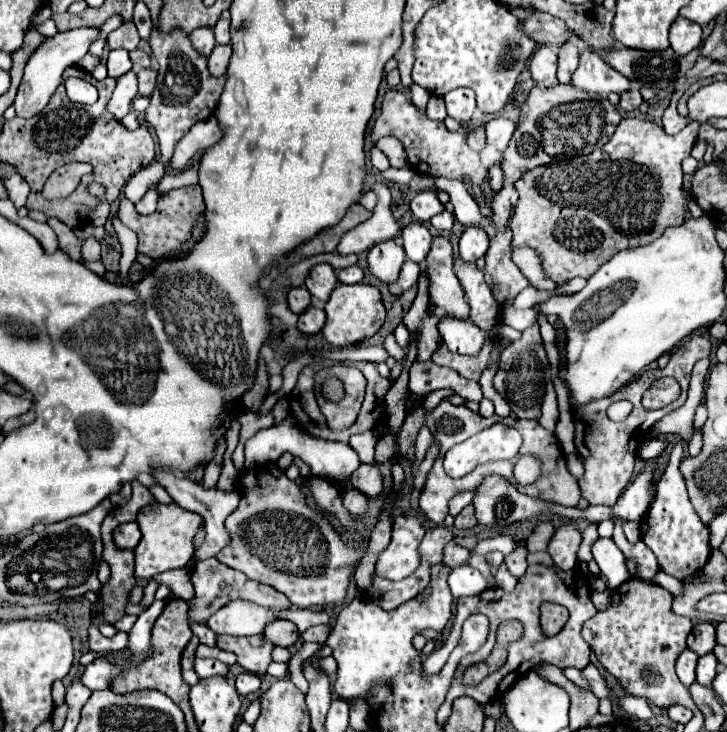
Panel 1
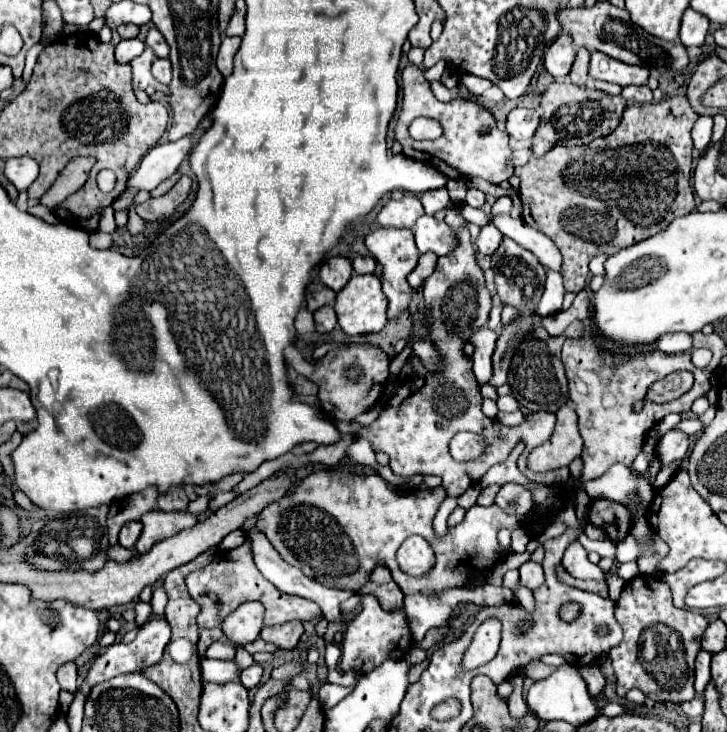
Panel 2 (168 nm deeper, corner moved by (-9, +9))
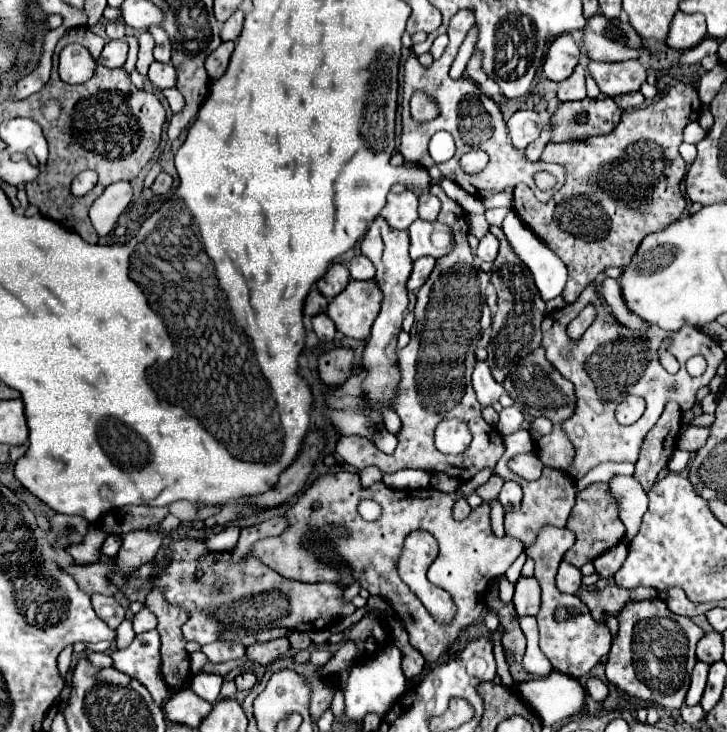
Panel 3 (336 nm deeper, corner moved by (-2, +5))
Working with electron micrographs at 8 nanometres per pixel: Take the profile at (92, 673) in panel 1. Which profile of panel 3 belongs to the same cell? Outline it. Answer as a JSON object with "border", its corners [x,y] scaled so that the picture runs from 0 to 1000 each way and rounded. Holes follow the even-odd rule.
{"border":[[[213,859],[188,867],[175,887],[158,887],[153,898],[158,903],[158,914],[197,933],[219,966],[235,955],[235,944],[221,925],[219,865]]]}

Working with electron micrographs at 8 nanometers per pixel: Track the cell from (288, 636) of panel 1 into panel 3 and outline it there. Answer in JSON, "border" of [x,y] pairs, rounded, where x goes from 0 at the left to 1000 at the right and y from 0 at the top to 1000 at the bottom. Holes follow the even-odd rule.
{"border":[[[395,870],[378,873],[378,876],[367,876],[367,878],[351,878],[345,884],[340,884],[340,900],[351,903],[356,908],[370,908],[378,900],[389,898],[398,892],[398,876]]]}

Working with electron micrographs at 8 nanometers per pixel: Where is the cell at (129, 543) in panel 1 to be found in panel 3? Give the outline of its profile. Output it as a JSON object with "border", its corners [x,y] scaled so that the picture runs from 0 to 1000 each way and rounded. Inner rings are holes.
{"border":[[[150,731],[150,734],[142,739],[142,745],[139,745],[139,755],[142,755],[144,761],[155,764],[158,755],[164,753],[164,747],[166,747],[166,734],[164,734],[164,731]]]}

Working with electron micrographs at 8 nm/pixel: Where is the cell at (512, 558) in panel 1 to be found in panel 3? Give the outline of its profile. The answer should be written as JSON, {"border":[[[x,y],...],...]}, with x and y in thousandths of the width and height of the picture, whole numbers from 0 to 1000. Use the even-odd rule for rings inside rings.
{"border":[[[717,788],[708,799],[708,813],[706,813],[706,827],[714,843],[730,840],[736,843],[744,829],[744,805],[739,791],[733,788]]]}

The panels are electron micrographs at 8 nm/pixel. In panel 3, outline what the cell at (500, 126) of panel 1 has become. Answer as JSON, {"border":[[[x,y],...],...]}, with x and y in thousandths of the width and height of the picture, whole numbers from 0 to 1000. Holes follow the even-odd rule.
{"border":[[[711,152],[697,165],[697,173],[700,173],[703,195],[711,204],[722,204],[730,193],[736,193],[741,187],[741,182],[747,176],[747,165],[744,165],[741,154],[736,154],[736,152]]]}

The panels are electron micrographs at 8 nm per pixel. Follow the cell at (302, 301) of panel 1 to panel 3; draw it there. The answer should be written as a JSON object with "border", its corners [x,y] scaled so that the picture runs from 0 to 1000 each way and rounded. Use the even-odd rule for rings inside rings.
{"border":[[[431,392],[420,408],[420,430],[431,433],[431,430],[439,430],[439,428],[447,428],[453,411]]]}

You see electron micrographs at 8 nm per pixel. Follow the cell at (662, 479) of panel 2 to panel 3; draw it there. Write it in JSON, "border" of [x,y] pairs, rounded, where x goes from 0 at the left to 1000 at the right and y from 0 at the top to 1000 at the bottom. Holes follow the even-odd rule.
{"border":[[[928,616],[926,619],[926,624],[920,627],[920,643],[928,643],[928,646],[934,646],[934,643],[939,643],[945,635],[948,635],[948,630],[950,630],[950,624],[953,624],[953,619],[945,619],[945,616]]]}

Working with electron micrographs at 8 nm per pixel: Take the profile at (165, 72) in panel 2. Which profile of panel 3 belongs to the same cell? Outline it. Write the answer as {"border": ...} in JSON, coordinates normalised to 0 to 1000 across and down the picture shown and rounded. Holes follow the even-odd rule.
{"border":[[[216,83],[208,86],[202,105],[216,122],[232,122],[232,119],[241,119],[243,113],[243,100],[235,86],[216,86]]]}

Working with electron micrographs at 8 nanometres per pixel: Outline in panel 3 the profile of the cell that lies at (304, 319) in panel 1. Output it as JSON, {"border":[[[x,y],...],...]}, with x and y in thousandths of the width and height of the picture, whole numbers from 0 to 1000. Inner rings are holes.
{"border":[[[433,430],[431,433],[431,452],[442,466],[458,466],[461,463],[461,441],[447,430]]]}

